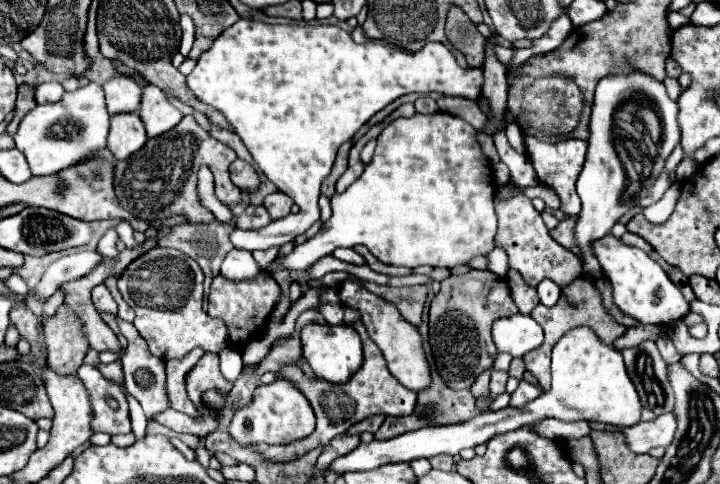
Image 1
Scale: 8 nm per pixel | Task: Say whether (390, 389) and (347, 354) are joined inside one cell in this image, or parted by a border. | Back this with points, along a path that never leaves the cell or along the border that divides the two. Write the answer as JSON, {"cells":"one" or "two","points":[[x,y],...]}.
{"cells":"two","points":[[341,385],[348,382],[349,378],[352,378],[352,375],[356,374],[364,364],[363,345],[360,336],[355,329],[350,327]]}

